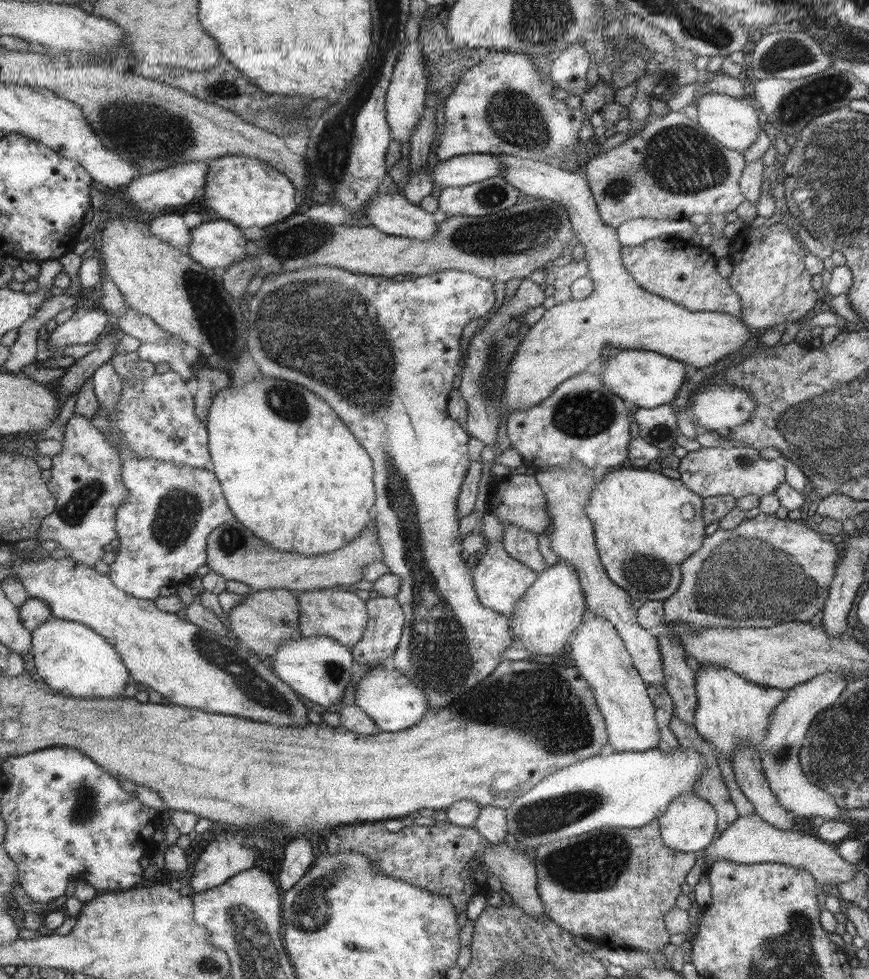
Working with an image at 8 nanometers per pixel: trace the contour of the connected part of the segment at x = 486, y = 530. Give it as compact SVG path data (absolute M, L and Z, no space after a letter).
M487 506L482 512L482 521L484 525L481 534L487 547L484 546L479 553L473 556L476 565L472 579L474 580L476 596L484 607L499 615L506 615L508 618L511 616L516 602L522 598L526 590L538 578L538 574L506 553L502 545L502 524L497 515Z

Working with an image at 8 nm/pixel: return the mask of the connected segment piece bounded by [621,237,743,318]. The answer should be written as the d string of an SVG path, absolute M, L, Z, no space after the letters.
M676 237L667 240L649 239L639 246L622 246L622 265L643 290L686 307L690 311L715 311L739 318L742 299L715 270L713 255L701 246L695 248L689 241Z

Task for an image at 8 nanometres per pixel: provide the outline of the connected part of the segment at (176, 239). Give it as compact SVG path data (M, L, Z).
M177 214L156 215L146 221L146 226L150 234L163 242L168 242L171 246L180 246L185 249L190 241L190 228Z

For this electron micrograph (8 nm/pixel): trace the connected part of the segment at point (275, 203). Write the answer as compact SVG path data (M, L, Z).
M223 156L207 162L203 201L208 210L212 210L217 218L234 223L238 228L264 226L273 224L283 218L295 214L296 190L293 183L281 172L271 168L269 164L257 158L247 156Z

